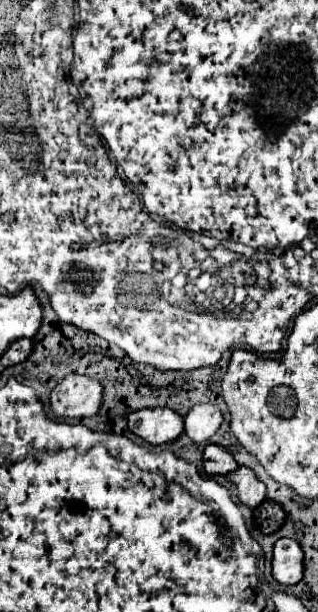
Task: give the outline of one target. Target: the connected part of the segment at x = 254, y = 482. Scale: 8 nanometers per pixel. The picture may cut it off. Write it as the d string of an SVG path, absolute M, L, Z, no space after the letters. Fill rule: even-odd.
M240 466L238 470L228 474L228 480L234 484L234 488L238 492L238 500L242 504L246 504L248 508L256 508L264 500L266 486L254 476L252 470Z

